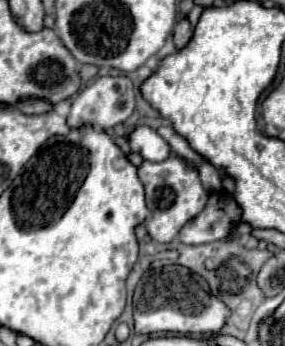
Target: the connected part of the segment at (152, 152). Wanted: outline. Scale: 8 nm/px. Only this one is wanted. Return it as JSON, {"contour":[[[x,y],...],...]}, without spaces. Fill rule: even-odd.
{"contour":[[[137,126],[129,136],[129,144],[133,152],[139,152],[145,160],[151,160],[151,162],[167,160],[171,154],[171,146],[167,144],[167,140],[163,140],[149,126]]]}

